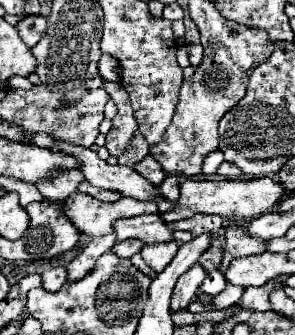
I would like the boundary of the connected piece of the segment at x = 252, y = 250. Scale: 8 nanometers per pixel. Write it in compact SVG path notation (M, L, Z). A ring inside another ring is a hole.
M240 220L238 226L228 226L226 228L226 234L224 234L224 258L222 258L222 264L218 266L220 272L226 272L228 264L234 258L242 258L242 256L252 256L252 254L264 252L264 240L252 238L252 236L244 234L244 230L242 230L242 224L250 220Z

